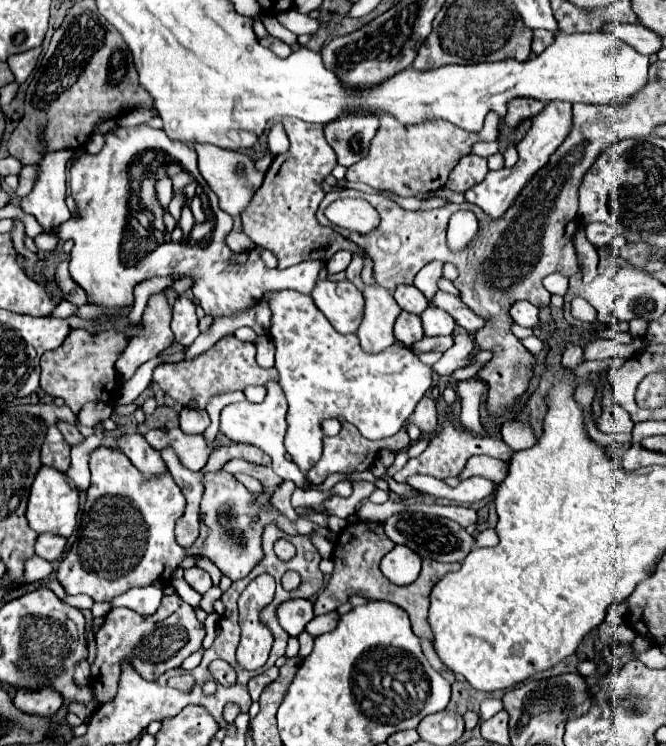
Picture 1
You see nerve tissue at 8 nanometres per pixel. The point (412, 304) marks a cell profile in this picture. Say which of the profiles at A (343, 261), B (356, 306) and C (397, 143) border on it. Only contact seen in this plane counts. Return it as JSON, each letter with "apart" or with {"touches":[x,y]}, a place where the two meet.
{"A":"apart","B":"apart","C":"apart"}

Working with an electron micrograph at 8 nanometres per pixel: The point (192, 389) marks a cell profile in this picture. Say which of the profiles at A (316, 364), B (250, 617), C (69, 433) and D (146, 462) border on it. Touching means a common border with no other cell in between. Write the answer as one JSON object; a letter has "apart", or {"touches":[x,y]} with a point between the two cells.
{"A":{"touches":[277,373]},"B":"apart","C":"apart","D":"apart"}

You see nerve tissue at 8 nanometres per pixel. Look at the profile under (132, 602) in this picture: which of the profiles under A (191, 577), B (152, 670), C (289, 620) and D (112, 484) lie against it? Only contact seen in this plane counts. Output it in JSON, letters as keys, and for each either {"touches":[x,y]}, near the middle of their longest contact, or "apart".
{"A":"apart","B":{"touches":[137,611]},"C":"apart","D":{"touches":[131,588]}}

